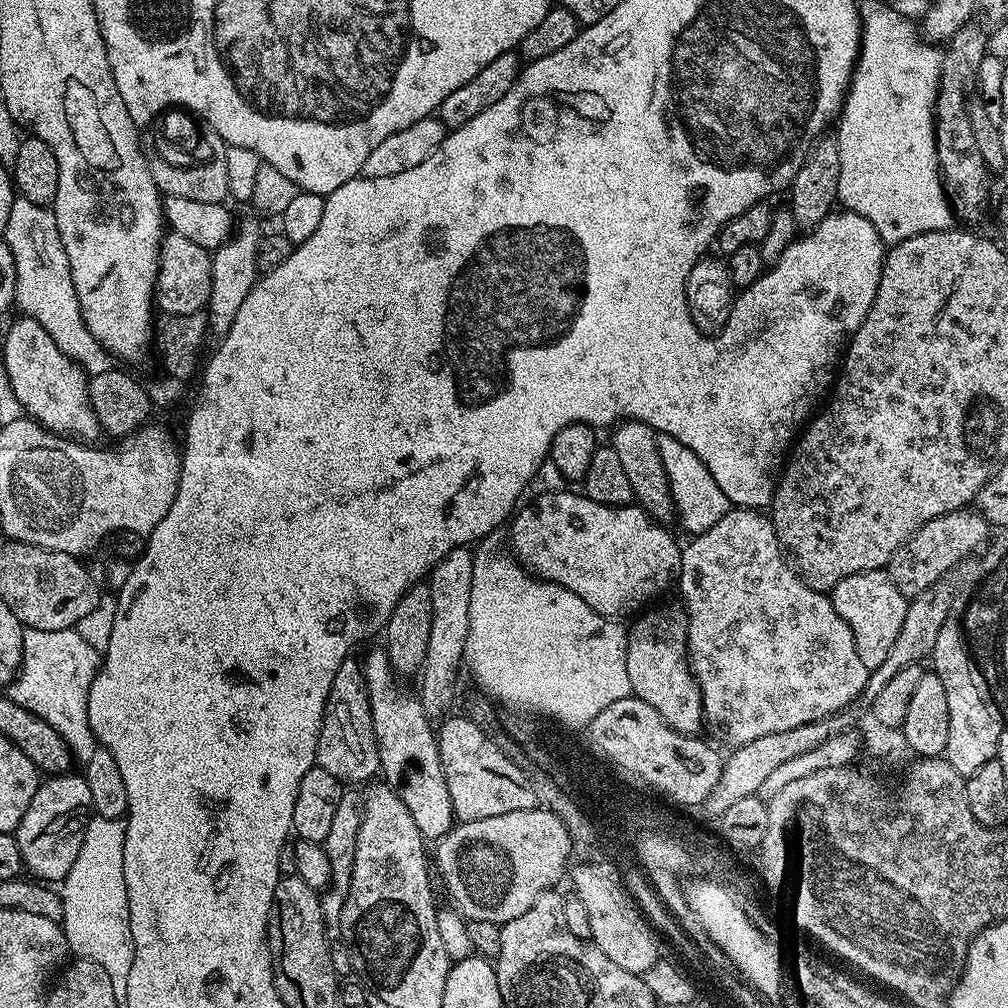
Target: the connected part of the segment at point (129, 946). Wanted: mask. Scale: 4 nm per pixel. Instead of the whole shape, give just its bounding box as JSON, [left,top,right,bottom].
[59,816,134,1006]

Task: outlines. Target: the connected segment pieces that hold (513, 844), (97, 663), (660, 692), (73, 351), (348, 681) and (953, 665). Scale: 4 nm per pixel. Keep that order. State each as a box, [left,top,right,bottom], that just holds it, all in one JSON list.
[[434,807,572,924],[6,629,102,764],[626,607,705,734],[2,199,114,377],[315,659,380,786],[930,618,1006,778]]

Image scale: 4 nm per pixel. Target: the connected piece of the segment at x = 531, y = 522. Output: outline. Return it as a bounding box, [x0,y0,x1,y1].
[510,492,681,618]

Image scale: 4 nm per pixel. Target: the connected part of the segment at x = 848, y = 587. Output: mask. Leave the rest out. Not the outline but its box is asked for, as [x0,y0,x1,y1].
[830,570,909,670]

